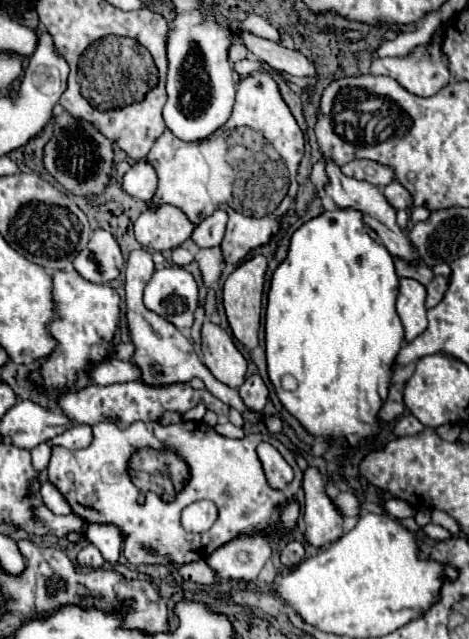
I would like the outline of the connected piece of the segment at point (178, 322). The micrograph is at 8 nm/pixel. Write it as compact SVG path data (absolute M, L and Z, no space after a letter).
M183 267L157 269L145 287L145 305L175 327L191 329L199 307L199 285Z

